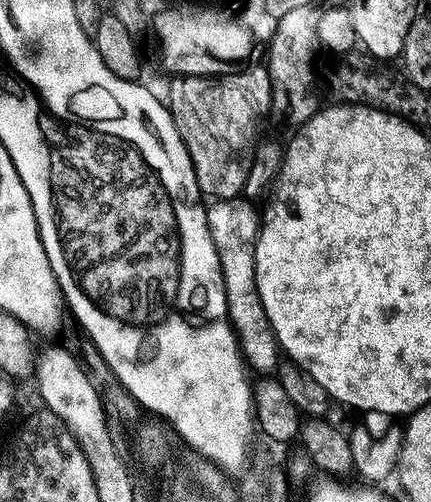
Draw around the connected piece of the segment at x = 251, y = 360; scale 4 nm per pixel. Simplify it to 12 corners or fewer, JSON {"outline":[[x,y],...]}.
{"outline":[[248,198],[212,200],[208,229],[228,321],[247,367],[278,368],[258,294],[262,216]]}

